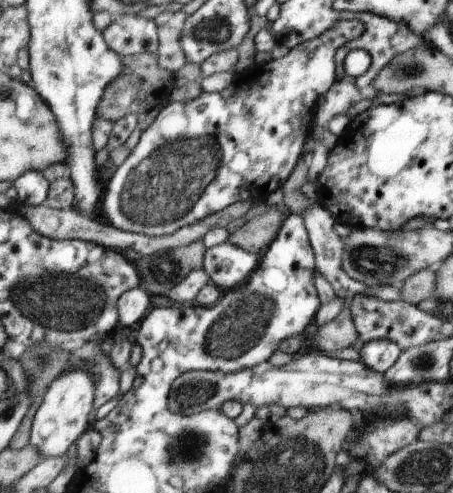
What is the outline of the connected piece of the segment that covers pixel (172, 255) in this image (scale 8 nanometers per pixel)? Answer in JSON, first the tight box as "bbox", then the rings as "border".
{"bbox":[137,240,206,296],"border":[[[199,240],[182,248],[142,256],[137,262],[141,279],[144,280],[141,288],[154,296],[167,296],[168,292],[183,282],[193,270],[204,266],[206,253],[206,247],[202,240]]]}

